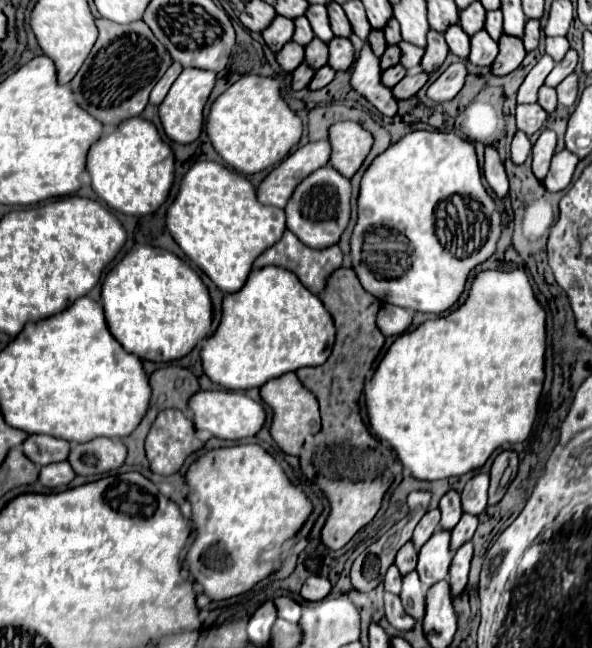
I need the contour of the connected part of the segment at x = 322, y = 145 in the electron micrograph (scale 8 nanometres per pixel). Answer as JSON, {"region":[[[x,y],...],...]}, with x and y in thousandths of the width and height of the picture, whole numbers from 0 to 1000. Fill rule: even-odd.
{"region":[[[551,216],[520,219],[480,244],[432,290],[432,302],[443,315],[480,321],[500,284],[517,275],[517,269],[554,253],[557,222]]]}

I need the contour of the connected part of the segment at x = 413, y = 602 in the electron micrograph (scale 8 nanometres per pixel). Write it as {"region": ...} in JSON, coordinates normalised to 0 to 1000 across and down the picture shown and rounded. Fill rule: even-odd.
{"region":[[[689,883],[679,892],[676,926],[679,926],[679,935],[686,938],[686,944],[693,951],[699,951],[699,957],[713,957],[713,951],[716,951],[716,920],[720,920],[720,914],[706,895],[706,886]]]}

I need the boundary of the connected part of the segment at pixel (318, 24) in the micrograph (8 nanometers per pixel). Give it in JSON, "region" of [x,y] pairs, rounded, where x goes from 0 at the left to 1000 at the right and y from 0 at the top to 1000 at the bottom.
{"region":[[[544,6],[520,9],[517,28],[524,31],[524,40],[527,40],[534,59],[541,59],[544,65],[557,65],[564,59],[557,37],[554,37],[554,25],[551,25],[551,9],[544,9]]]}

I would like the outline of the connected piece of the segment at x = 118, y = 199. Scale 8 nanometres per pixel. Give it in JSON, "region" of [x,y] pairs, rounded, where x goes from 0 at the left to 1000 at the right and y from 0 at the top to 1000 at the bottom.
{"region":[[[216,182],[152,225],[145,262],[155,278],[155,293],[189,324],[220,333],[243,333],[267,324],[287,296],[294,278],[294,238],[257,188],[243,182]]]}

